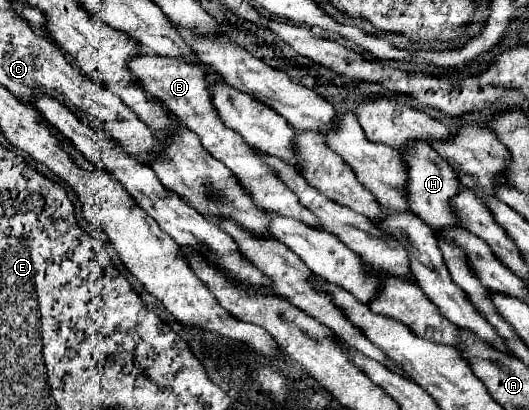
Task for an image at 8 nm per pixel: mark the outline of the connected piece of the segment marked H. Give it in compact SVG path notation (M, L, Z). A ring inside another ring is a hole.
M417 144L417 148L409 148L409 152L401 154L409 166L409 184L407 184L409 206L435 232L445 230L445 228L459 228L461 226L459 218L451 206L451 198L457 196L459 188L461 188L461 182L459 182L455 170L431 146ZM409 152L413 152L413 156L409 156Z

